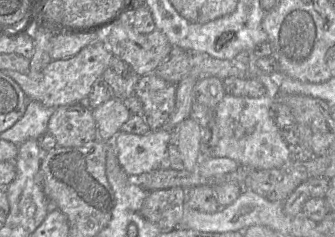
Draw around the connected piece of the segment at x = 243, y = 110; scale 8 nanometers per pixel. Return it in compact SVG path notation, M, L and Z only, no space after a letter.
M226 94L215 108L215 122L219 130L218 144L212 151L212 157L226 157L240 165L251 166L255 170L279 168L291 158L291 147L283 140L274 120L274 102L268 96L251 98Z

